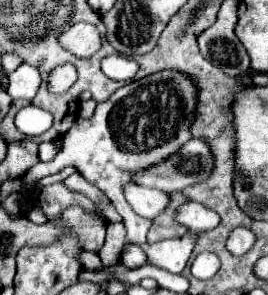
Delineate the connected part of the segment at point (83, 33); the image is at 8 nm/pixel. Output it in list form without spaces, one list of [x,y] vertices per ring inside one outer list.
[[[76,23],[68,31],[58,35],[58,43],[78,59],[88,59],[96,51],[100,51],[101,37],[95,26]]]

